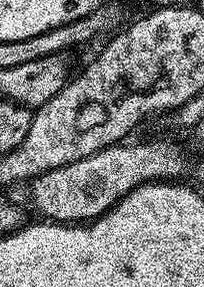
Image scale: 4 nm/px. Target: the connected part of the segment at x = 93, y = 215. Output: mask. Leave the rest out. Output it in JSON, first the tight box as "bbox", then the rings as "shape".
{"bbox":[28,139,181,224],"shape":[[[149,139],[146,143],[133,144],[122,141],[105,147],[91,157],[71,161],[59,169],[51,169],[28,180],[29,201],[40,218],[54,223],[80,224],[92,221],[110,211],[127,193],[143,183],[166,180],[177,167],[181,151],[169,139]]]}

